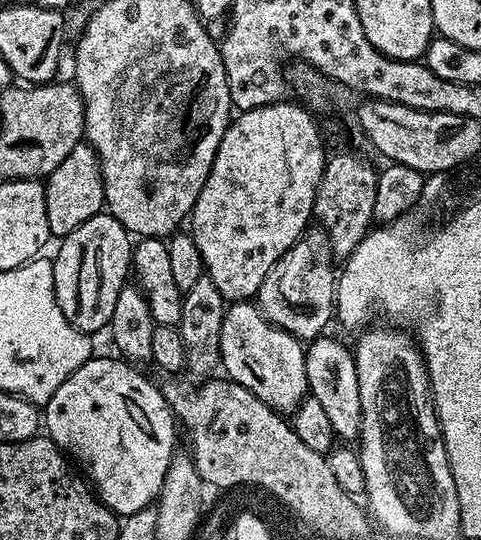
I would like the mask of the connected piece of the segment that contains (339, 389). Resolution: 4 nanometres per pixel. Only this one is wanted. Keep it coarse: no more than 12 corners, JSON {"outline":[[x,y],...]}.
{"outline":[[307,343],[308,394],[333,435],[359,439],[362,402],[351,349]]}

